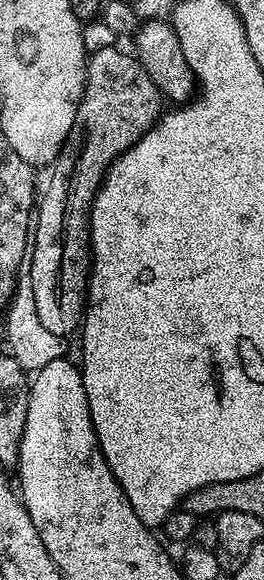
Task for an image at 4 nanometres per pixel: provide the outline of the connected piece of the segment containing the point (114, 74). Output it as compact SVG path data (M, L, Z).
M119 46L91 52L86 59L84 96L78 105L74 125L70 129L64 148L55 163L51 164L52 180L48 192L43 192L38 203L37 248L34 249L33 265L30 268L31 284L34 287L34 304L40 322L54 335L68 337L81 326L88 298L88 273L90 270L90 244L88 241L88 212L108 167L122 152L133 147L162 114L162 96L154 81L142 69L142 65Z

